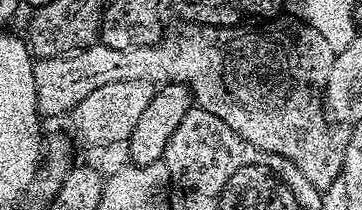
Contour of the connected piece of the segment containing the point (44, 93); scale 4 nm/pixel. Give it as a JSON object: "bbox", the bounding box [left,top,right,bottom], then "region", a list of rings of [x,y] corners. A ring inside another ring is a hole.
{"bbox":[33,19,344,191],"region":[[[179,19],[176,20],[176,25],[168,24],[164,28],[158,45],[126,45],[125,48],[118,49],[117,47],[109,47],[102,43],[96,43],[90,45],[87,49],[80,49],[79,52],[72,53],[66,57],[44,57],[36,60],[33,79],[37,85],[39,112],[44,118],[59,117],[62,113],[63,116],[70,114],[71,110],[81,103],[81,99],[86,99],[88,95],[93,95],[93,91],[97,91],[97,87],[105,87],[105,83],[149,81],[155,87],[185,85],[190,89],[194,104],[198,108],[209,111],[209,115],[217,115],[217,119],[221,119],[226,125],[233,127],[233,131],[237,131],[237,135],[241,135],[241,139],[253,143],[253,147],[261,147],[261,151],[269,151],[270,153],[276,153],[285,159],[289,159],[301,171],[301,175],[305,175],[305,179],[309,179],[309,183],[313,183],[315,189],[326,191],[337,179],[338,173],[342,169],[344,155],[344,146],[341,144],[341,141],[339,143],[338,139],[335,138],[335,133],[331,130],[333,128],[332,122],[325,112],[327,80],[329,79],[329,71],[333,71],[336,53],[333,51],[333,47],[329,47],[329,42],[321,36],[320,32],[313,31],[313,27],[309,27],[303,21],[298,19],[290,19],[291,21],[279,20],[271,19],[266,23],[240,23],[237,25],[198,25],[192,21]]]}

